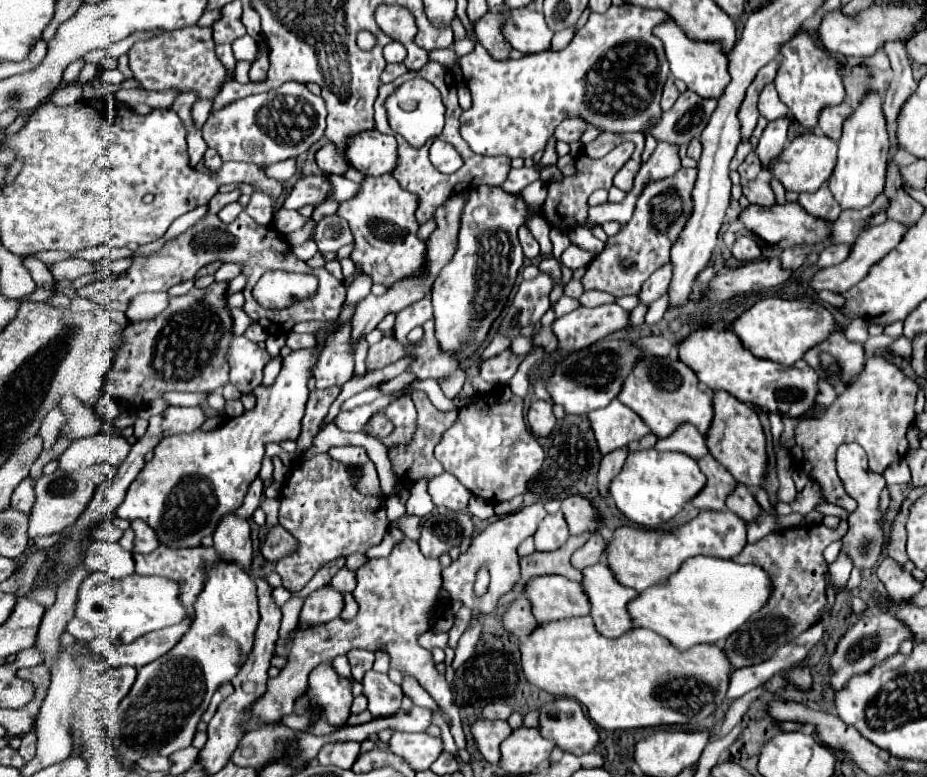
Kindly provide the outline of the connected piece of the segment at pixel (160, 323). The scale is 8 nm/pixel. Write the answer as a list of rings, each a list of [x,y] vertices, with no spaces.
[[[211,283],[205,289],[193,287],[187,295],[171,297],[165,311],[155,315],[151,321],[129,323],[123,331],[123,345],[119,349],[117,361],[105,377],[103,393],[127,403],[141,405],[143,401],[153,401],[171,391],[217,391],[229,379],[229,367],[225,353],[231,341],[231,317],[225,309],[225,289],[227,283]]]

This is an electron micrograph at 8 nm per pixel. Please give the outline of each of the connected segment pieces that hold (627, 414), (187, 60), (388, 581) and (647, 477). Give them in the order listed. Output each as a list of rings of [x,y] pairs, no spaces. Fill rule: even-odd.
[[[617,399],[603,409],[587,413],[587,419],[603,455],[649,433],[649,427],[643,423],[643,419]]]
[[[185,27],[171,33],[161,33],[147,41],[137,41],[129,49],[129,67],[137,69],[137,81],[143,89],[163,91],[177,87],[179,91],[195,89],[199,97],[215,97],[221,85],[229,79],[225,67],[215,57],[215,43],[211,39],[211,29],[205,27]]]
[[[411,539],[399,543],[389,557],[369,559],[363,567],[357,569],[357,587],[353,591],[355,601],[359,603],[359,613],[351,623],[335,619],[315,627],[315,631],[299,631],[289,653],[289,663],[281,673],[267,681],[267,691],[251,707],[247,707],[249,719],[243,723],[243,733],[251,731],[255,723],[279,723],[285,715],[291,715],[299,697],[307,693],[309,673],[323,661],[329,661],[337,655],[345,655],[355,647],[365,647],[367,651],[387,651],[391,655],[391,667],[413,675],[421,687],[435,699],[439,709],[443,709],[451,719],[451,735],[457,749],[465,749],[465,733],[461,729],[459,707],[453,703],[451,689],[445,677],[435,669],[431,651],[423,649],[417,643],[417,635],[429,629],[427,611],[435,605],[441,589],[441,565],[437,559],[427,559],[419,551],[419,545]]]
[[[631,451],[623,471],[611,481],[609,497],[615,501],[617,509],[629,519],[645,527],[657,527],[671,517],[675,517],[687,501],[691,501],[705,485],[705,475],[701,473],[695,459],[679,451]]]

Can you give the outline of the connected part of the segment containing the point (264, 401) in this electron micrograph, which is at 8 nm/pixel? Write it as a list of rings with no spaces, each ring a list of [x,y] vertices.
[[[327,337],[323,339],[323,343],[317,343],[315,347],[291,351],[291,355],[283,359],[283,369],[279,377],[275,379],[275,383],[269,387],[263,387],[263,385],[255,387],[253,395],[257,397],[257,403],[251,411],[245,411],[241,417],[227,419],[223,427],[219,427],[217,431],[203,433],[201,429],[197,429],[193,433],[179,433],[179,435],[169,435],[167,439],[161,439],[159,445],[155,447],[153,459],[145,463],[143,471],[137,475],[137,479],[127,489],[123,503],[117,507],[117,515],[127,521],[143,519],[157,533],[157,539],[167,547],[175,547],[175,549],[199,547],[203,537],[213,535],[223,515],[233,513],[243,503],[249,483],[257,477],[261,469],[265,445],[281,443],[283,439],[297,439],[299,423],[303,419],[305,403],[309,397],[307,381],[313,377],[315,363],[319,361],[319,355],[323,353],[325,343],[327,343]]]

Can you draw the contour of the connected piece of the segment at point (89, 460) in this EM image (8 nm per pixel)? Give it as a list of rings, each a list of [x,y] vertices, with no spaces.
[[[103,433],[73,441],[59,457],[61,471],[73,471],[77,467],[89,467],[93,463],[109,463],[119,467],[127,457],[131,445],[115,433]]]

